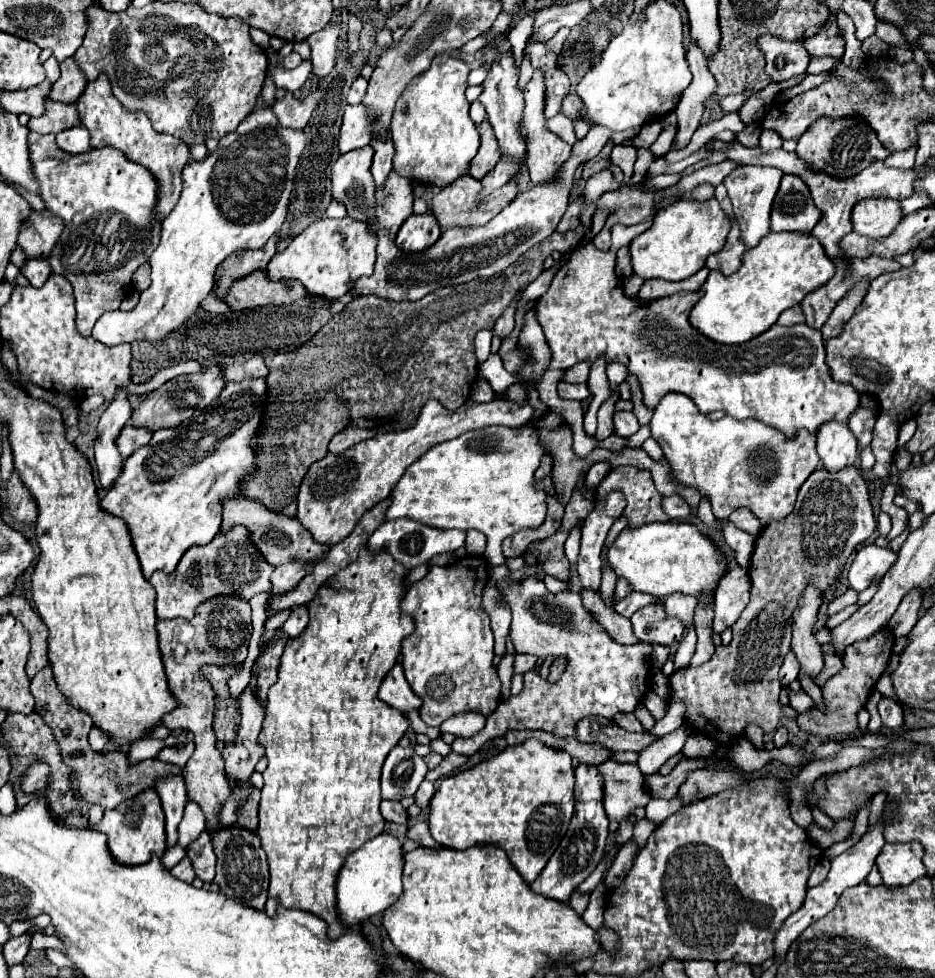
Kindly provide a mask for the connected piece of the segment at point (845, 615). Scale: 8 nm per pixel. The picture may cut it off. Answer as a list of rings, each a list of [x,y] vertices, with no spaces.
[[[853,604],[838,612],[837,614],[830,616],[826,622],[826,628],[828,630],[834,629],[839,624],[847,620],[851,615],[853,615],[857,609],[859,609],[859,606],[857,606],[857,604]]]

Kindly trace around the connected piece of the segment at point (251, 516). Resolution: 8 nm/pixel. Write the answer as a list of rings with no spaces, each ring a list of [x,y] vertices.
[[[243,494],[235,498],[225,498],[221,504],[223,504],[223,524],[219,534],[227,534],[233,526],[245,526],[249,532],[249,540],[271,566],[291,562],[293,558],[317,558],[317,554],[321,554],[321,550],[317,550],[317,542],[309,538],[309,532],[301,526],[301,522],[297,522],[295,516],[277,514],[269,510],[263,502]]]

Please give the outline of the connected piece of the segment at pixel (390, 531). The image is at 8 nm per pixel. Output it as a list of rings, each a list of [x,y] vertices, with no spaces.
[[[411,518],[387,520],[369,538],[369,550],[373,550],[373,552],[387,550],[397,562],[401,562],[407,568],[415,568],[419,564],[425,564],[435,554],[455,552],[461,546],[465,546],[465,532],[461,532],[461,530],[439,530],[439,528],[431,528],[431,526],[425,526],[425,524],[421,524],[417,520],[411,520]]]

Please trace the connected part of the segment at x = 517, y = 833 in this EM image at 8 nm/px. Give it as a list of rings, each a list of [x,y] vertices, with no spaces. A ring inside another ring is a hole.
[[[527,740],[471,770],[443,778],[431,798],[429,830],[433,840],[445,848],[465,850],[477,844],[503,848],[525,882],[531,884],[565,836],[573,816],[573,786],[571,756]]]

